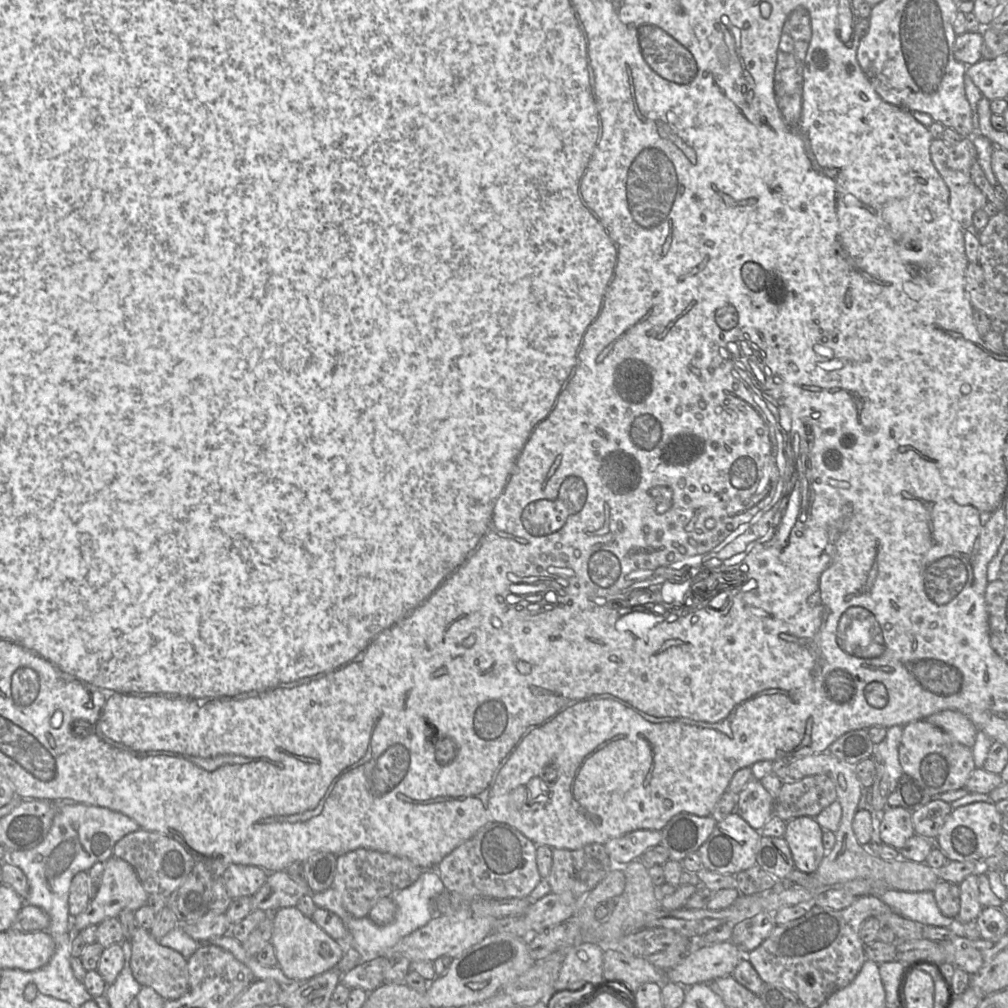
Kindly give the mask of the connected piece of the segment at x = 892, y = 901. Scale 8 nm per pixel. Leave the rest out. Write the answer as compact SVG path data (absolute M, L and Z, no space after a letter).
M889 890L881 895L880 899L894 912L912 921L923 925L956 928L956 918L941 913L932 891Z

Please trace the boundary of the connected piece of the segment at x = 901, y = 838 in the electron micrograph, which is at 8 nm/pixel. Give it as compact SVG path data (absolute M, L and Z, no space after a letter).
M886 807L880 823L881 842L900 850L914 835L912 813L902 807Z

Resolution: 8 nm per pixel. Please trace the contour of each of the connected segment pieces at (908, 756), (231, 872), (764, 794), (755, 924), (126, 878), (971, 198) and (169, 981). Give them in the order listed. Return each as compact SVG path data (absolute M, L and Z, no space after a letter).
M926 720L913 721L903 727L899 763L903 772L916 780L931 798L965 788L976 769L972 749Z
M229 863L220 874L232 899L252 897L265 883L268 871L264 868L243 863Z
M751 779L738 793L736 812L755 830L765 825L773 815L774 798L760 780Z
M762 911L733 926L731 942L743 954L757 948L776 927L775 912Z
M114 855L105 861L102 882L95 897L93 897L87 908L78 916L72 918L72 929L74 934L91 925L99 925L102 921L112 917L118 917L124 909L136 911L147 904L148 893L143 888L134 868L125 860Z
M962 138L956 145L947 144L942 139L933 139L930 144L932 162L949 188L949 206L952 216L964 230L973 229L973 215L988 202L984 193L971 178L971 166L977 159L977 150L969 138Z
M137 927L131 940L130 968L135 980L142 987L154 989L165 1001L177 1000L189 988L187 960L177 951L159 944L149 930Z

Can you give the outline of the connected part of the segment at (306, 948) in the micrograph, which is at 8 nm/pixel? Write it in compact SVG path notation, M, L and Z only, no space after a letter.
M295 906L278 909L270 943L277 957L277 966L287 978L310 980L335 968L345 954L345 946L331 938L311 917L302 914Z

